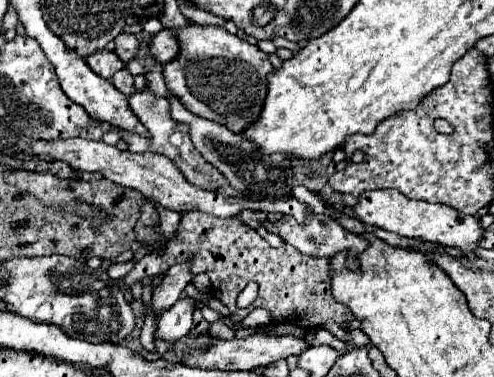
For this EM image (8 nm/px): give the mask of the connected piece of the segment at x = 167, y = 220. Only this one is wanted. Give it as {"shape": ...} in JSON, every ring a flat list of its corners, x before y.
{"shape":[[154,204,154,206,156,206,156,212,158,212,158,216,160,216,158,232,164,234,166,238,176,236,176,228,178,228,178,222,180,222,182,214,180,214,180,212,174,212,174,210,168,210,168,208,160,206,160,204]]}

